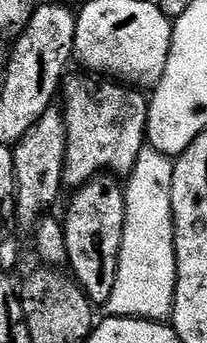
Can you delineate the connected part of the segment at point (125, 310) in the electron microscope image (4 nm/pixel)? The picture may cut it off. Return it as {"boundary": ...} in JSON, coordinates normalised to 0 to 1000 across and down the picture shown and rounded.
{"boundary":[[[696,431],[604,522],[599,700],[560,793],[560,840],[541,840],[541,863],[522,863],[502,895],[527,924],[802,939],[841,913],[860,761],[841,732],[836,510],[826,452]]]}

